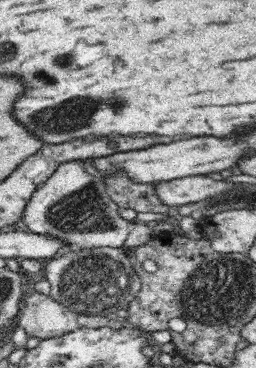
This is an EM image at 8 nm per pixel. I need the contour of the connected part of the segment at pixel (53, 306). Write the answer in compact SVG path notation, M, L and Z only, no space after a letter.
M39 292L24 297L21 307L19 326L27 335L39 337L40 340L54 339L79 327L78 314L50 295Z

